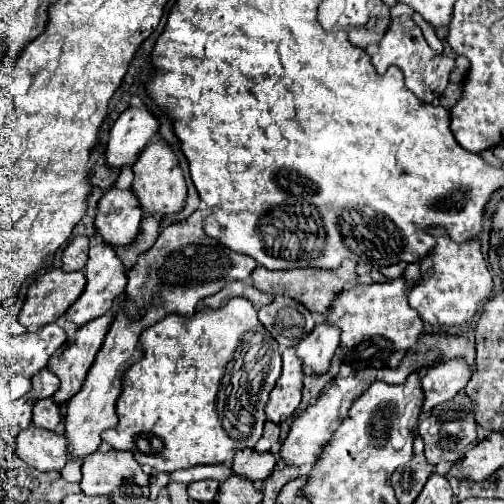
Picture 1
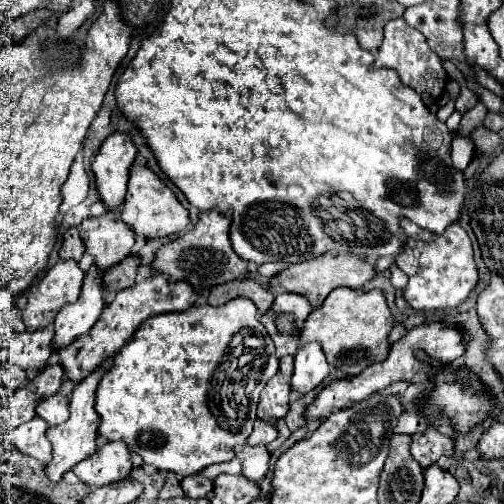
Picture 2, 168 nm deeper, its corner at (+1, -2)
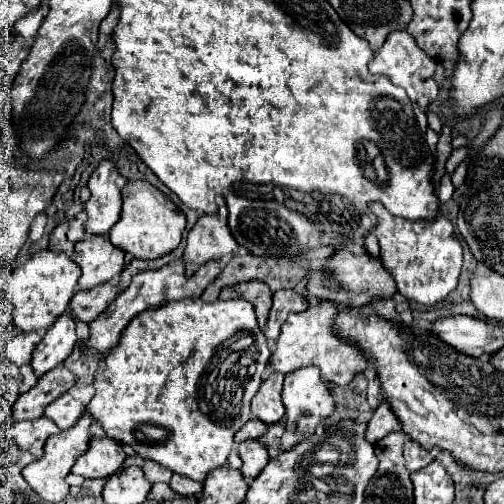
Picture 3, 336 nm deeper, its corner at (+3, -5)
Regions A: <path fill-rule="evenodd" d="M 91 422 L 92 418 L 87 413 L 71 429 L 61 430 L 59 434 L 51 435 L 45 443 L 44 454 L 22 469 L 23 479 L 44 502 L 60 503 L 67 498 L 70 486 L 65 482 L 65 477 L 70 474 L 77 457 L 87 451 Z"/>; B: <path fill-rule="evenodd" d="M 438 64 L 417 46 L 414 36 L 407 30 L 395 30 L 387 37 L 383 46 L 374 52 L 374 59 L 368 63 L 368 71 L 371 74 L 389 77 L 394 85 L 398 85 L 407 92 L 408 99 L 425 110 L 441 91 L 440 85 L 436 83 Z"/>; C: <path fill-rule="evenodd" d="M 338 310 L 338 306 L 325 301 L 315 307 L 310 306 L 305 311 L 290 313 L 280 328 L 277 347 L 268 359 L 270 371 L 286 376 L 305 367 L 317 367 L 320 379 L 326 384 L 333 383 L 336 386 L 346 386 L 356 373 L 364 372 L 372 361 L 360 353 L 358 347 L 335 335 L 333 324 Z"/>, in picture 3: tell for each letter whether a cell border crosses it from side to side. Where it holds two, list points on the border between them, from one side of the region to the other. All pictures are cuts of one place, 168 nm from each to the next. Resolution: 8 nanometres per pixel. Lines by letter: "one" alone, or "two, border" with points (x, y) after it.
A: one
B: one
C: one

